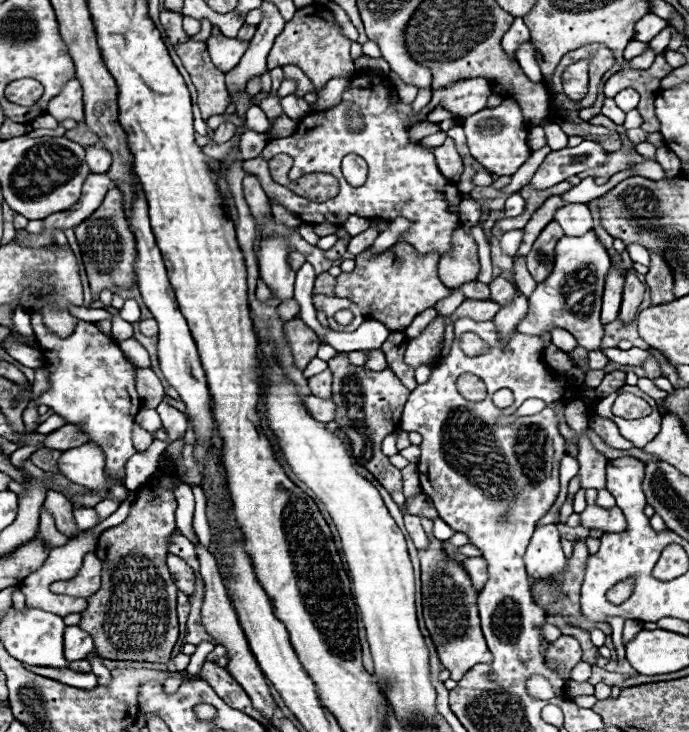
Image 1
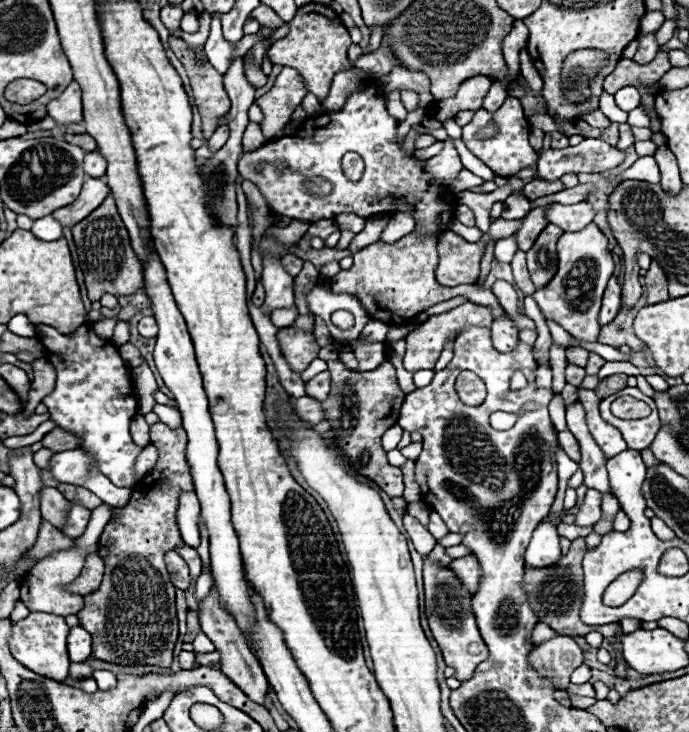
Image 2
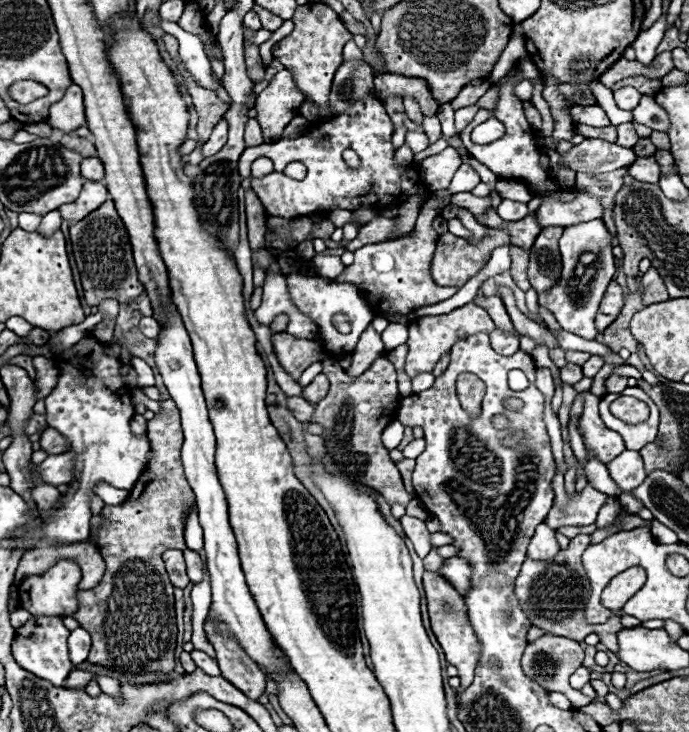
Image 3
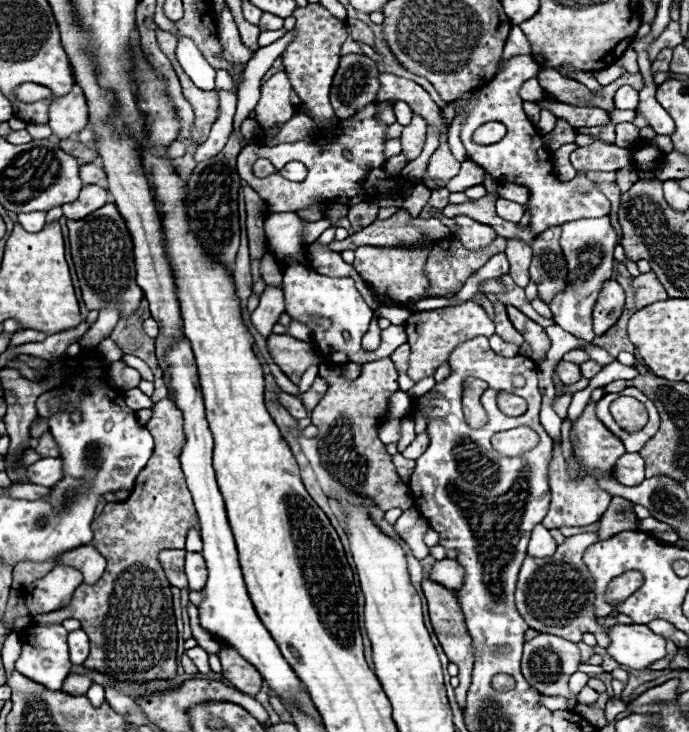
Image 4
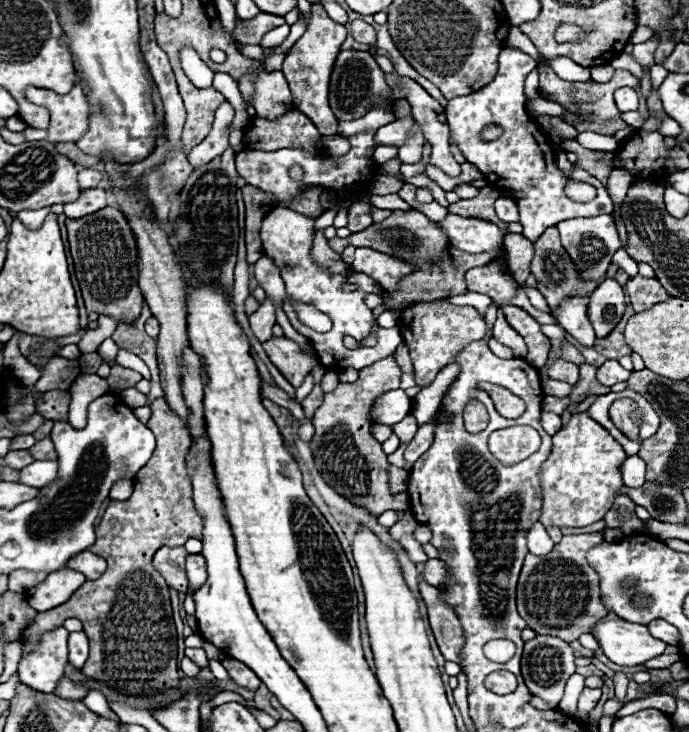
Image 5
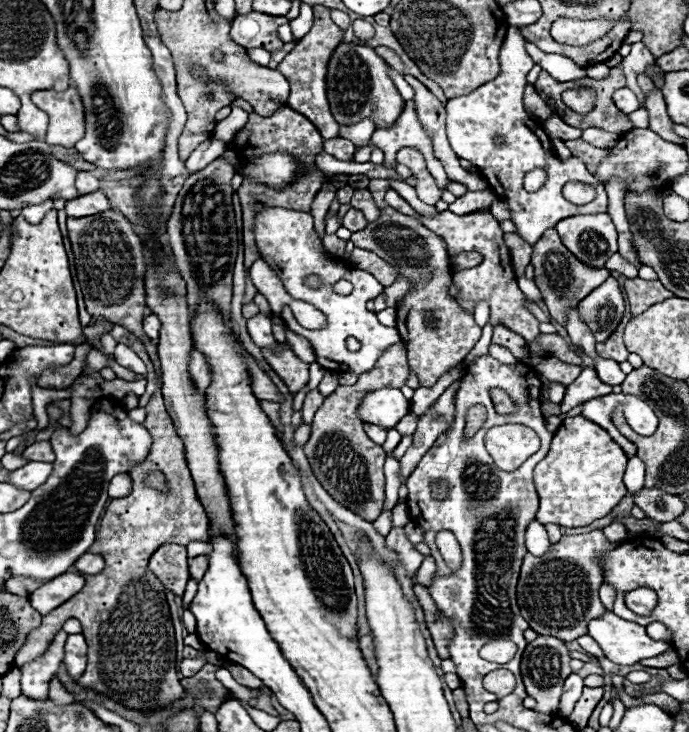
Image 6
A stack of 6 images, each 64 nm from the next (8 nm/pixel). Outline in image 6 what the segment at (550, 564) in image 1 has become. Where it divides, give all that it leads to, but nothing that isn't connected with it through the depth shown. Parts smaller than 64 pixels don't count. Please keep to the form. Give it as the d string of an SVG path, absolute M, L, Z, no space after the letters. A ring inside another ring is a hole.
M530 522L526 528L526 550L534 556L542 556L544 552L548 552L550 542L548 542L548 534L544 530L544 526L540 522Z

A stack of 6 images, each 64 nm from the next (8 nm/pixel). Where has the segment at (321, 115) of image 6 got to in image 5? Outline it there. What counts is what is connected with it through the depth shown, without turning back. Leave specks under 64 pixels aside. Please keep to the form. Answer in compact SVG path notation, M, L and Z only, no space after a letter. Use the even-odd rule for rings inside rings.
M312 4L312 18L308 22L308 30L288 50L284 64L282 64L282 72L292 90L294 108L304 112L316 124L316 128L320 130L322 136L338 134L338 120L328 106L328 72L332 72L332 64L336 60L334 56L336 56L336 52L340 52L340 46L346 40L346 34L348 32L342 24L328 18L322 4Z

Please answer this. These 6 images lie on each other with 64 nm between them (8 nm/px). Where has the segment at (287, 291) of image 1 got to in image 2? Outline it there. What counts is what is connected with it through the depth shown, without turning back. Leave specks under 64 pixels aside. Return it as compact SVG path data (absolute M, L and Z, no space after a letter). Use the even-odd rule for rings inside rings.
M264 258L262 284L266 290L266 298L262 304L262 312L274 312L278 308L296 308L292 276L282 268L280 258Z

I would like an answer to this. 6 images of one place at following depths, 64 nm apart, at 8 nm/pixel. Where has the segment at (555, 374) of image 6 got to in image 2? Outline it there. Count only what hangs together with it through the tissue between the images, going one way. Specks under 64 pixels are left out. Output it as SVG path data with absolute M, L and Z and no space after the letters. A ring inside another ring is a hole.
M568 364L566 370L564 370L564 376L566 376L566 382L572 384L572 386L578 386L584 378L584 370L580 366L574 366L574 364Z

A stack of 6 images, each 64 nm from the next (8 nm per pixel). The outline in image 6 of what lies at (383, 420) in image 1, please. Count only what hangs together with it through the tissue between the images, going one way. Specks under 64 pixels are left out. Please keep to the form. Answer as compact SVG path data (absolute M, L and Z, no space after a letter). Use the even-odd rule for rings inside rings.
M384 350L384 354L378 358L376 370L360 376L360 380L354 386L338 386L334 394L326 396L324 404L314 416L312 422L312 434L310 440L304 444L304 454L310 462L312 472L316 474L322 488L344 508L352 510L360 518L374 522L382 514L384 504L384 450L382 446L374 444L364 428L362 420L356 416L356 408L370 388L382 388L382 386L406 386L406 380L410 376L410 368L406 362L406 350Z

